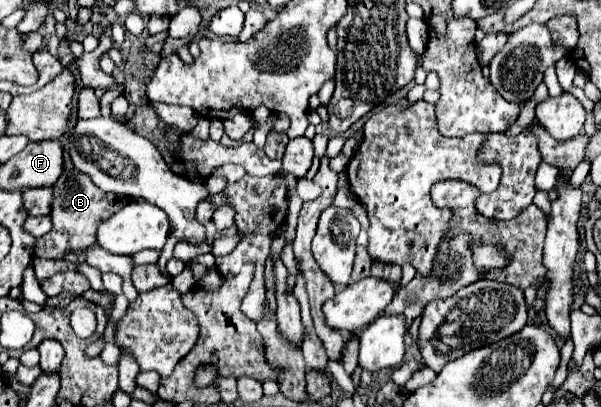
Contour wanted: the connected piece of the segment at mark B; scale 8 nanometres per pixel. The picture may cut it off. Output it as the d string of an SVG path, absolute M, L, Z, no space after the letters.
M64 168L60 180L54 184L54 200L52 200L52 230L36 240L40 258L64 258L68 252L78 252L96 242L96 228L102 220L114 214L120 206L116 206L116 194L108 194L100 190L88 174L76 168Z

